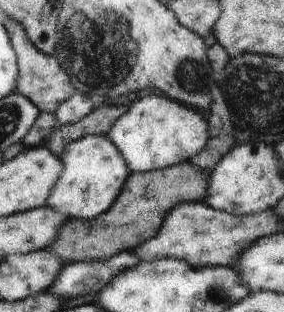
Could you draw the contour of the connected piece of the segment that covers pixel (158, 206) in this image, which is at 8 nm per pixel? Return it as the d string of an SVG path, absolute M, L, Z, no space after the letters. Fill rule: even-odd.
M190 162L150 172L134 172L109 212L102 213L91 221L67 221L58 241L49 249L63 257L66 264L107 261L119 253L134 250L143 245L143 241L159 235L172 209L185 203L203 204L207 201L211 189L211 172L209 169L199 169Z

